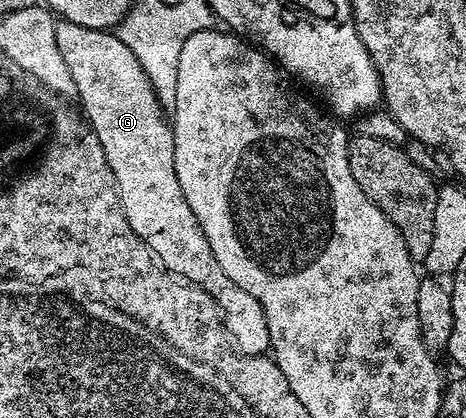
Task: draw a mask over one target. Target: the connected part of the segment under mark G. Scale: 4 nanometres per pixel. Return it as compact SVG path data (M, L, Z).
M64 21L58 22L55 29L55 42L59 44L59 53L63 53L63 61L67 61L71 81L75 81L77 86L76 98L81 99L80 110L88 126L95 133L99 145L103 145L107 165L111 165L111 173L117 182L121 208L131 229L135 229L137 236L152 249L153 254L161 260L161 264L171 274L180 275L188 283L198 283L217 302L217 308L221 310L225 320L225 330L229 332L230 339L242 355L266 354L270 346L267 317L263 305L255 301L251 293L239 289L239 285L235 285L235 281L231 281L231 277L223 273L219 261L215 261L215 253L211 253L211 245L207 245L207 237L195 213L191 213L191 205L187 205L187 197L183 197L179 177L175 177L175 141L170 120L166 116L165 119L161 116L162 105L152 89L147 73L140 67L131 49L123 44L112 30L87 29L83 25Z

